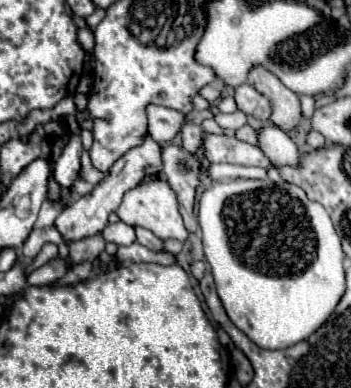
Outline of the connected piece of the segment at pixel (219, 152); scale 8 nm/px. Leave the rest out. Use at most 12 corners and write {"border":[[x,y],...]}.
{"border":[[202,134],[208,162],[268,166],[254,144],[236,136]]}

